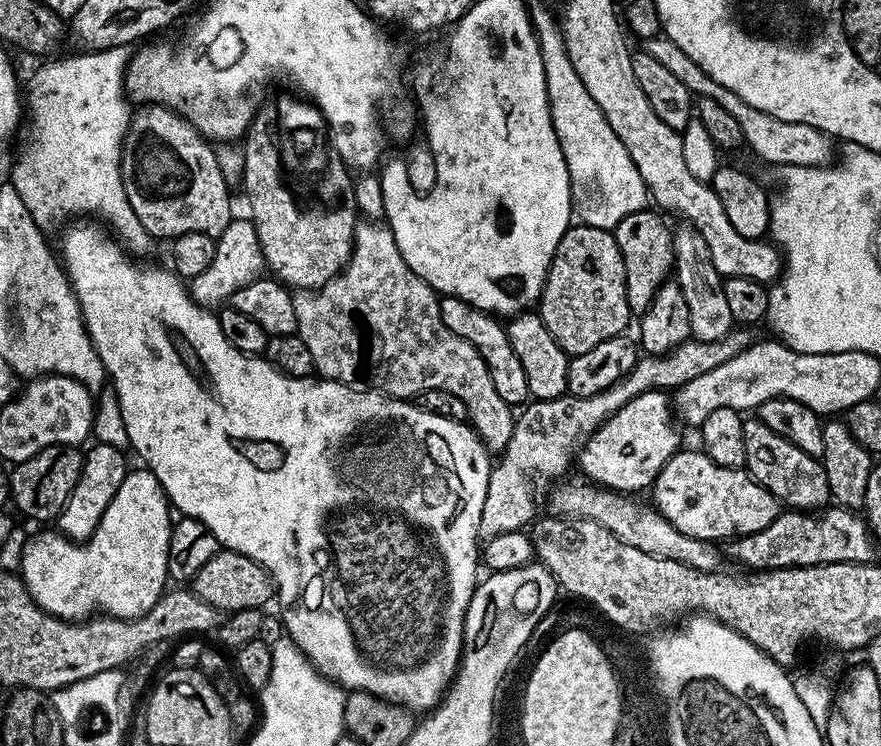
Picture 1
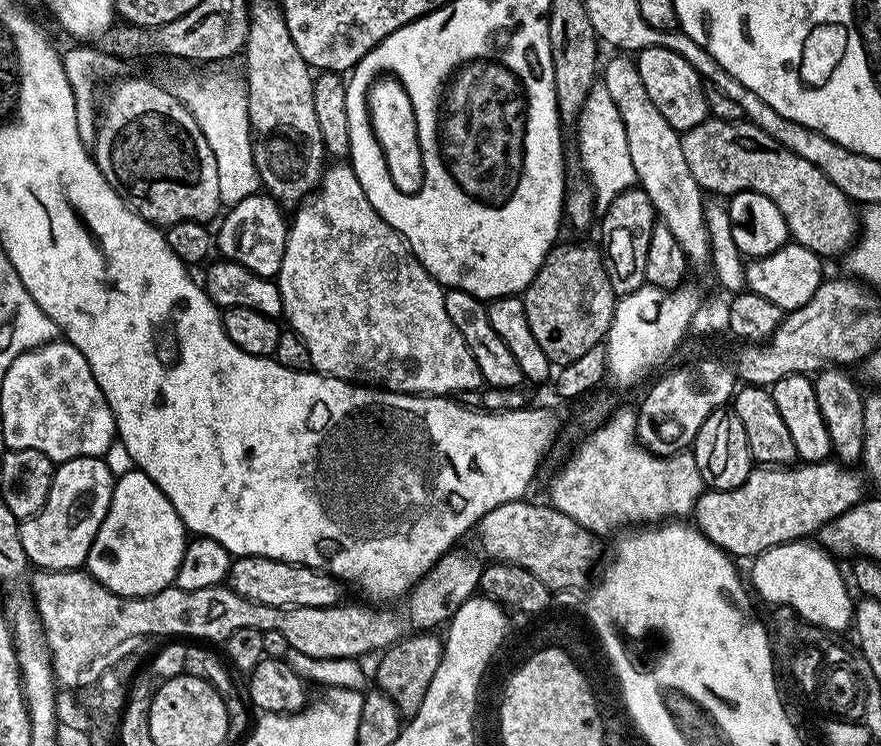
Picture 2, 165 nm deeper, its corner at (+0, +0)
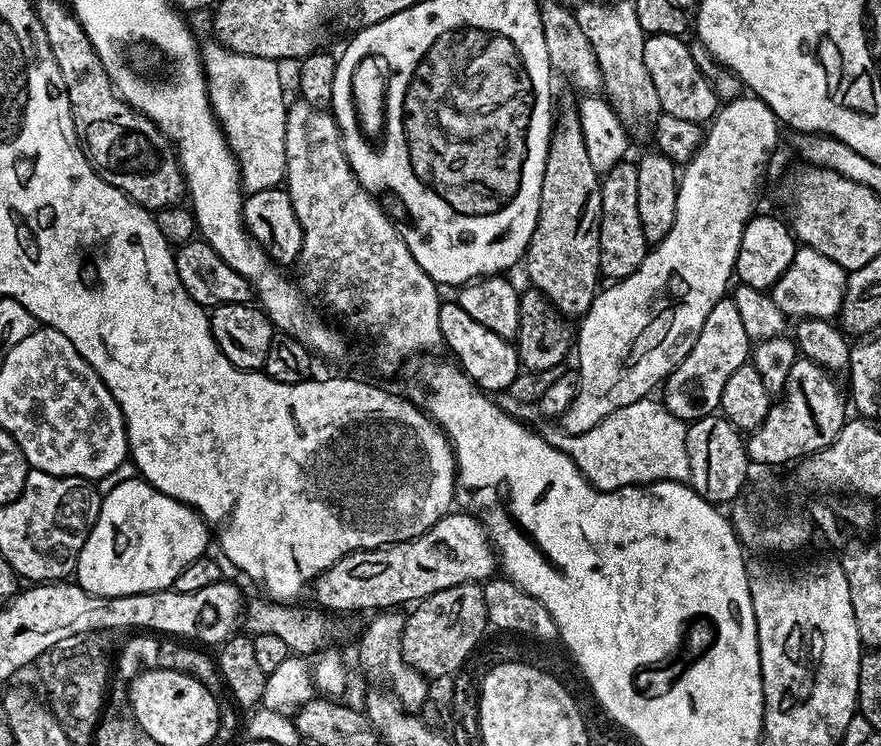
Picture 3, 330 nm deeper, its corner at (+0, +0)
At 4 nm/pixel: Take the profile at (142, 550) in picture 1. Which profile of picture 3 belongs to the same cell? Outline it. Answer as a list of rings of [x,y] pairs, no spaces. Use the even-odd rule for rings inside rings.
[[[143,478],[135,479],[124,480],[103,493],[98,518],[78,554],[75,583],[95,596],[129,596],[171,589],[186,565],[209,551],[210,529],[196,509],[162,494]]]

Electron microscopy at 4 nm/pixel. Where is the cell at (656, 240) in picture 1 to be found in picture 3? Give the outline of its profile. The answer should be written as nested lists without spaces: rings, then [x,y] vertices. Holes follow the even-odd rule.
[[[621,162],[603,173],[600,189],[602,190],[600,275],[615,282],[634,274],[634,270],[642,266],[650,251],[650,246],[642,234],[642,218],[638,218],[638,170],[635,163]]]

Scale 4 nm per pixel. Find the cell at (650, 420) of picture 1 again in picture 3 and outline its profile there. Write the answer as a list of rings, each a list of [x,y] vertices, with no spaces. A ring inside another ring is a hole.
[[[731,298],[719,300],[706,314],[706,322],[686,358],[668,375],[662,385],[662,403],[668,412],[685,422],[700,420],[711,416],[719,409],[722,390],[730,374],[742,365],[749,363],[750,341],[746,329],[742,327],[742,318],[738,306]]]

